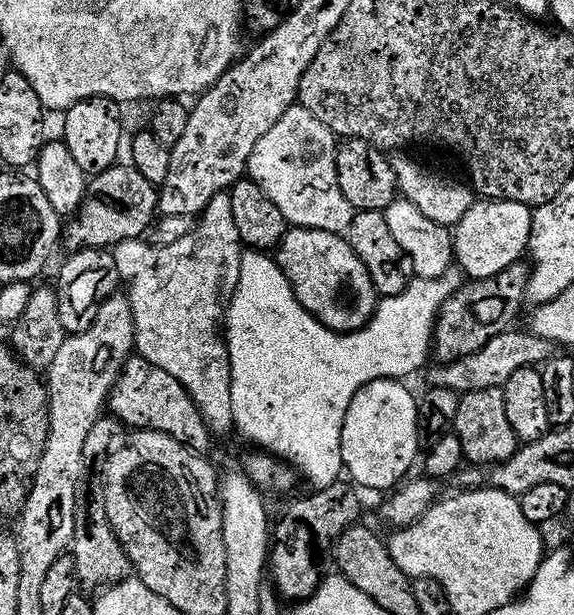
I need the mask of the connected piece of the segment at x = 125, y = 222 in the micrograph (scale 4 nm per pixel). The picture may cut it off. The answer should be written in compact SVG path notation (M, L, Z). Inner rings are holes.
M116 164L94 175L87 183L87 195L65 226L67 250L112 248L126 238L139 238L142 230L152 225L159 205L157 186L141 176L132 164ZM152 217L152 218L151 218Z

